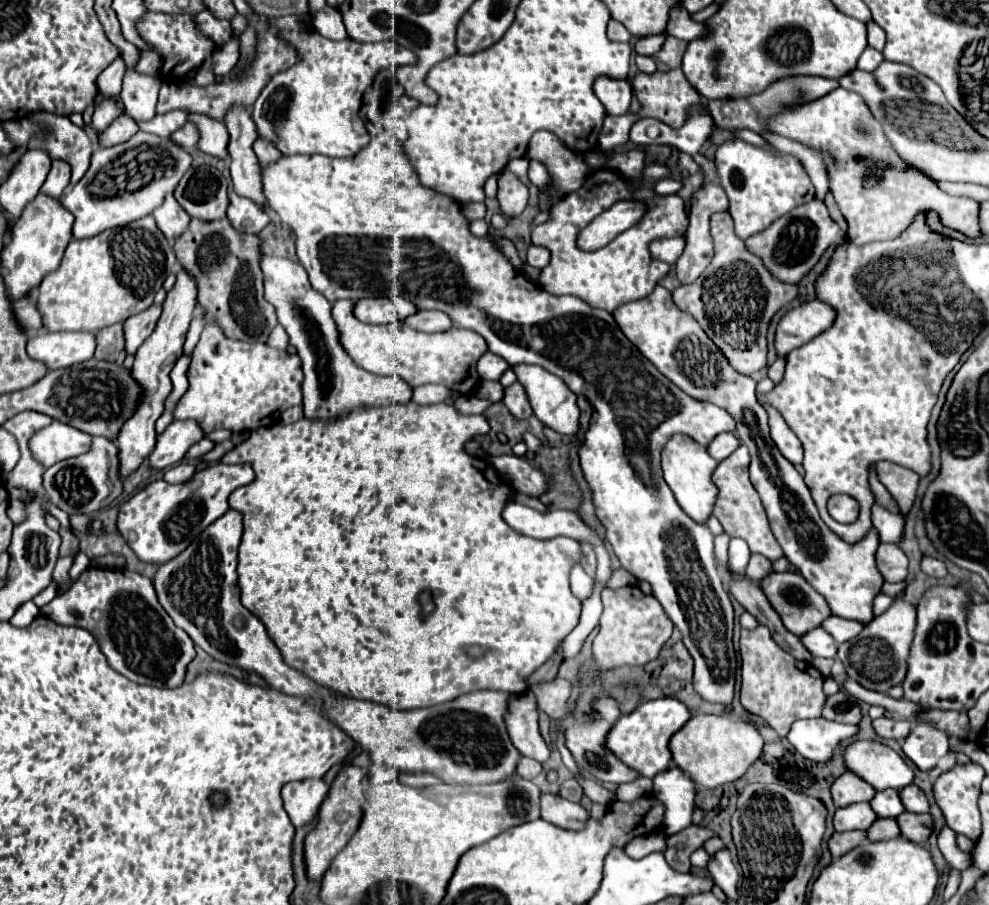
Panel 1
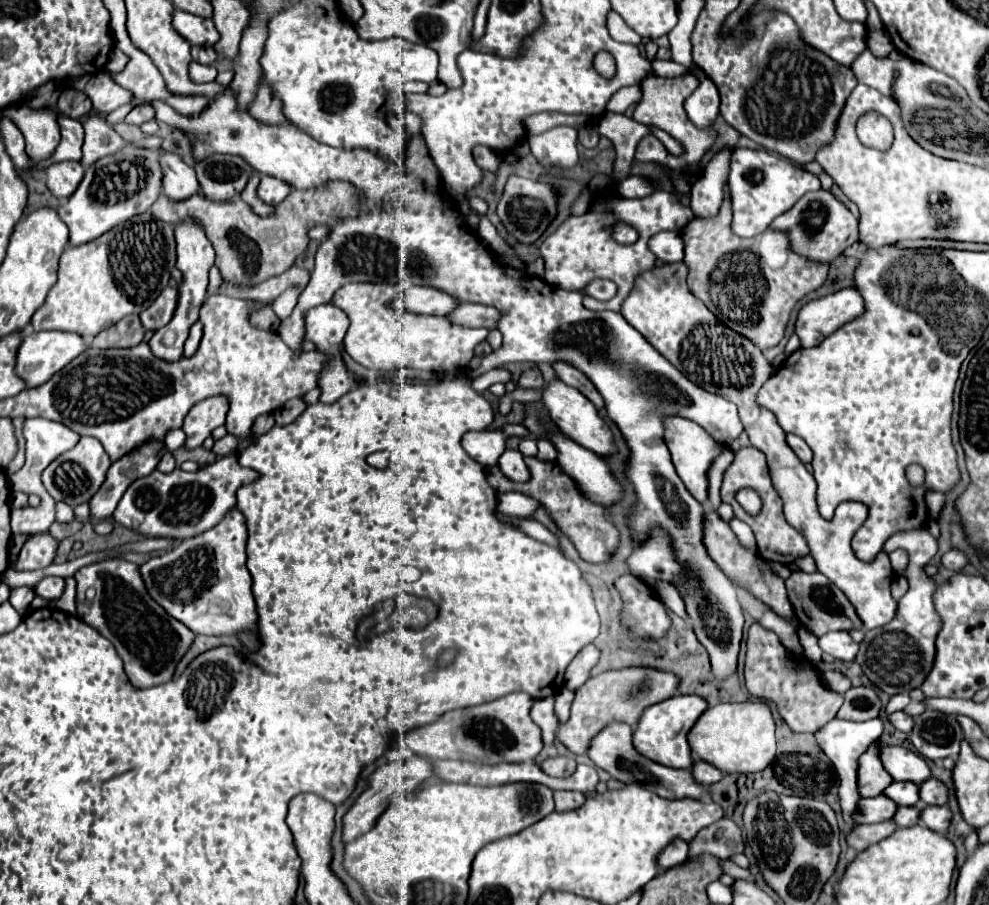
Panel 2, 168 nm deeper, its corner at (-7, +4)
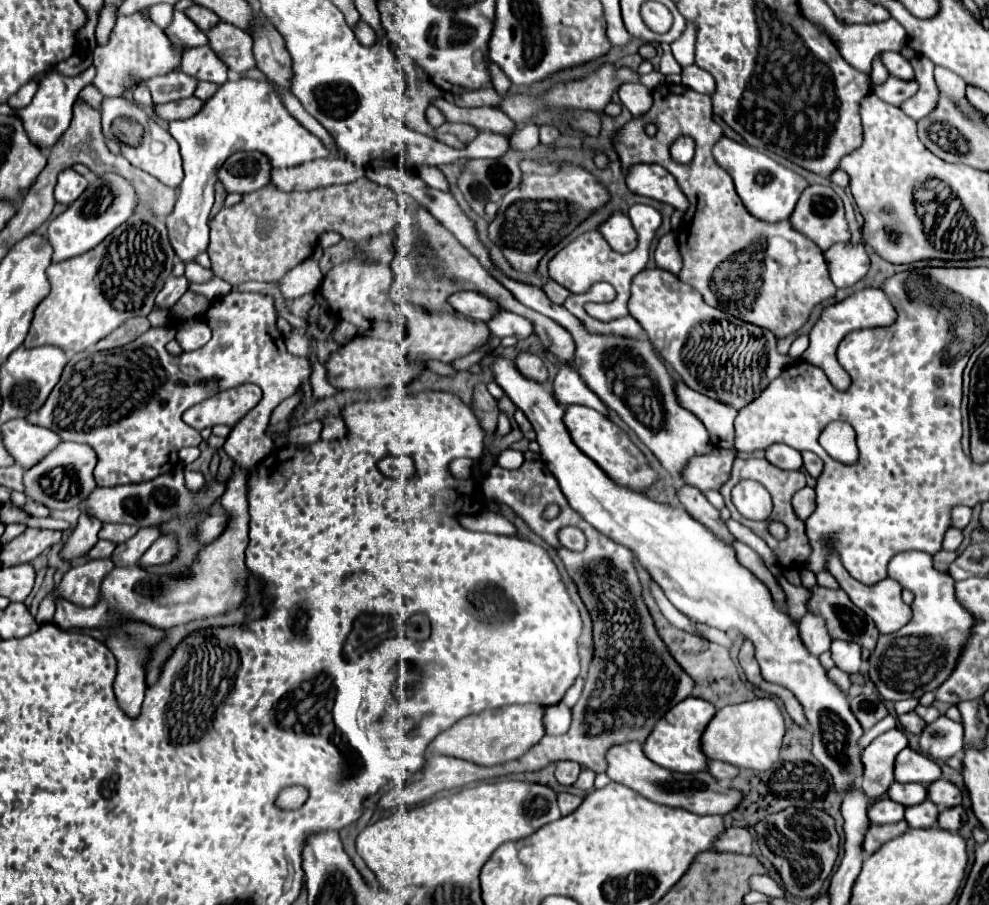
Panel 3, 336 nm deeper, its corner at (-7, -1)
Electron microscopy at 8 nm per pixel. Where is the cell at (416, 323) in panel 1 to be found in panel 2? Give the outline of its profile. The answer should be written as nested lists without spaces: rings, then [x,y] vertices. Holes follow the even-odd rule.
[[[460,303],[452,313],[446,315],[452,323],[464,325],[464,327],[496,327],[496,309],[488,309],[486,305],[472,305],[472,303]]]

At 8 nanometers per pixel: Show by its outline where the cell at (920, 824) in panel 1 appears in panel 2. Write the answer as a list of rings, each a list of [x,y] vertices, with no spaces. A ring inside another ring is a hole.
[[[924,807],[920,813],[920,821],[934,833],[946,833],[950,817],[952,813],[948,807]]]

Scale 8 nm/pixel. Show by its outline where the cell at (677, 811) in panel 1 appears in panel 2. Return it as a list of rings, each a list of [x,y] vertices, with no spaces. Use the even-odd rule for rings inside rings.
[[[696,761],[692,765],[692,777],[700,785],[712,785],[712,783],[722,779],[722,773],[716,767],[712,767],[712,765],[704,763],[704,761]]]

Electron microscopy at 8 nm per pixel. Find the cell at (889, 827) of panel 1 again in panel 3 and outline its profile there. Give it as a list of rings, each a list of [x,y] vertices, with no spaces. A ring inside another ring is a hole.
[[[926,798],[922,804],[906,808],[906,822],[910,828],[932,828],[938,822],[938,814],[940,808],[930,798]]]

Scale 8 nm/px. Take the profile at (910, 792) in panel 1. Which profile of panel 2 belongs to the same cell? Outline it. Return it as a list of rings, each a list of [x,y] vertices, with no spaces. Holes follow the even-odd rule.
[[[930,777],[928,781],[920,785],[920,799],[926,805],[946,805],[948,793],[946,793],[946,787],[938,779]]]

